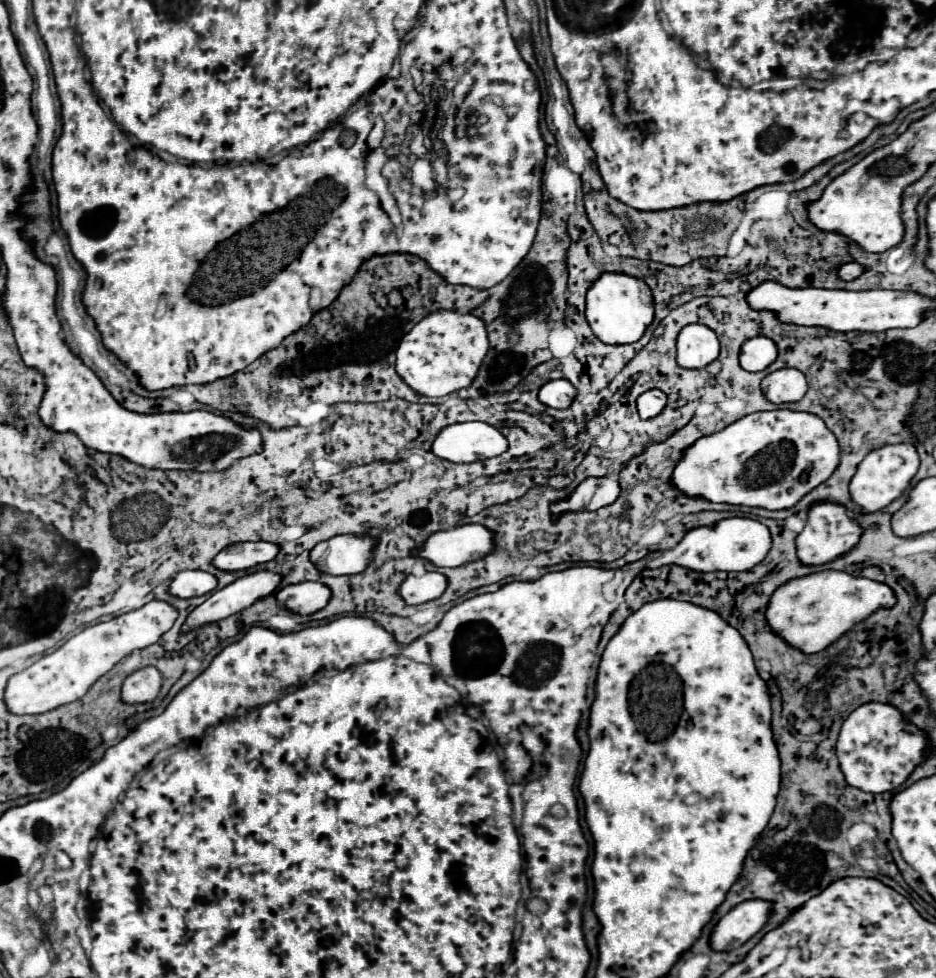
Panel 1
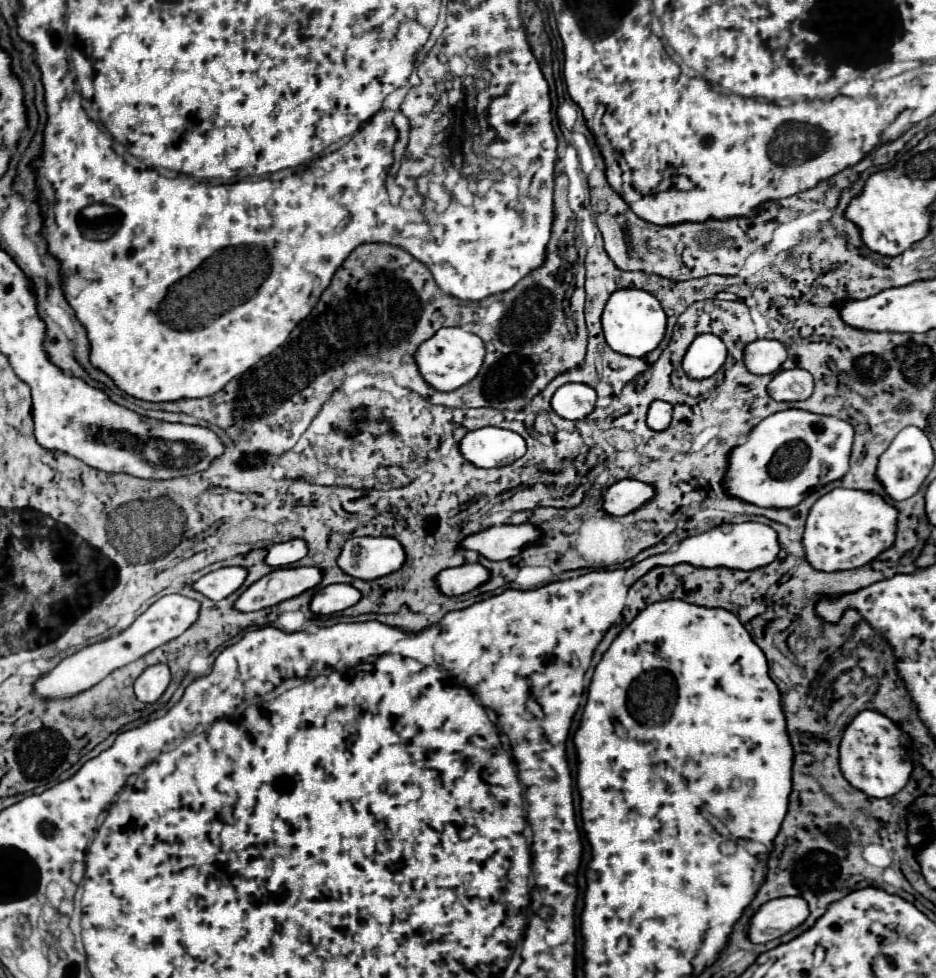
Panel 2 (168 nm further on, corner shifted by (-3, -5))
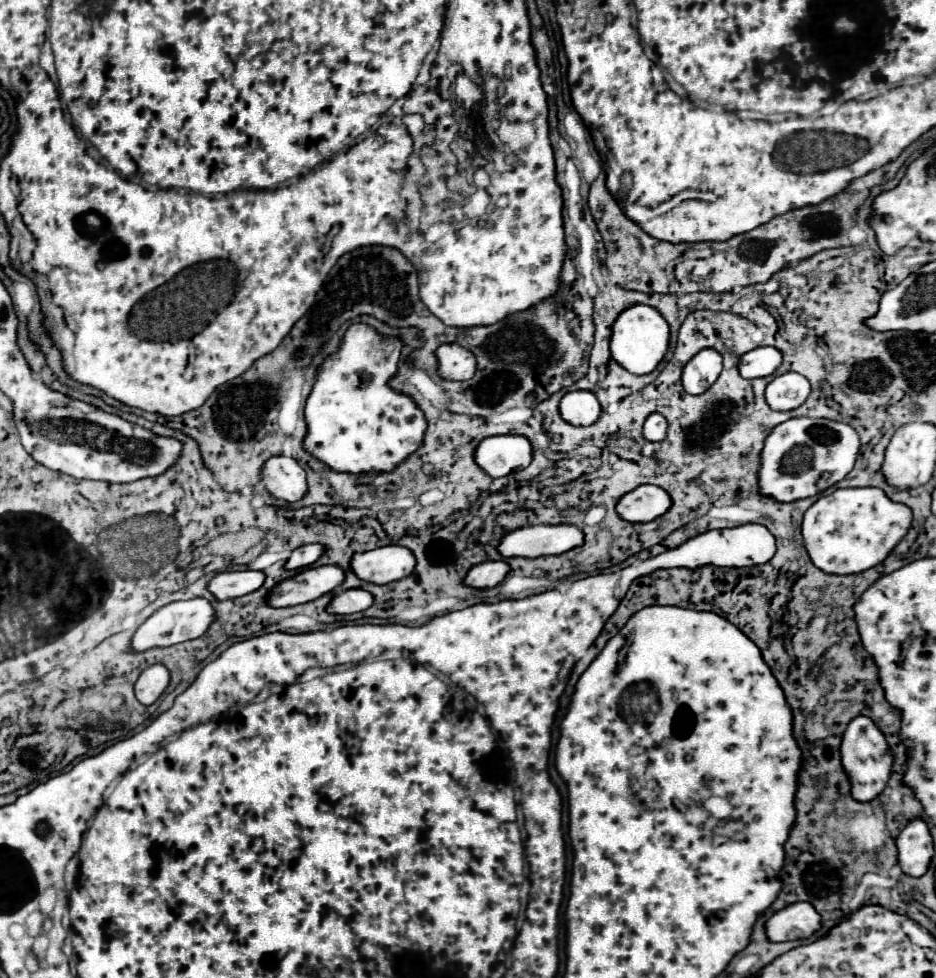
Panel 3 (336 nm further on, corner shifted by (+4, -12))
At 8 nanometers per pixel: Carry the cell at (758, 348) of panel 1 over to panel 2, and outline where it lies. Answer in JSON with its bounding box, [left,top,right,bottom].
[744,339,788,375]

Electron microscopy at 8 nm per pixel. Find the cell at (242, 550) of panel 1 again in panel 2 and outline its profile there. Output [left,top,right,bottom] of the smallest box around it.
[266,539,308,567]

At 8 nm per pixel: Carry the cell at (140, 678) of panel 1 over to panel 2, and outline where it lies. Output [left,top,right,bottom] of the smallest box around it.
[134,665,170,703]

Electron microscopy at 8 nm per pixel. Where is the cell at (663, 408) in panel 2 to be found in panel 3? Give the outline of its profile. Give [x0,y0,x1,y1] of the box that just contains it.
[643,414,667,442]

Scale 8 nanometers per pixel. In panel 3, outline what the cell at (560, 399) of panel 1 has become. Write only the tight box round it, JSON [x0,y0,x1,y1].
[559,390,601,426]

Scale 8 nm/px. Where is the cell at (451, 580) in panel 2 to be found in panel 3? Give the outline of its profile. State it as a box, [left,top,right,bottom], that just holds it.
[463,560,509,590]

